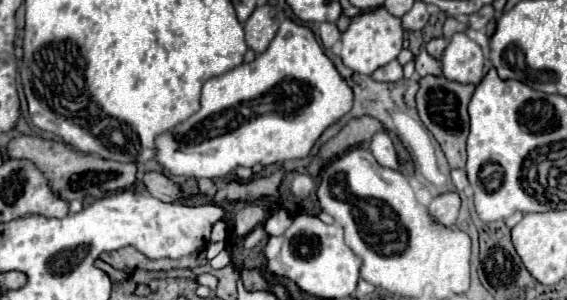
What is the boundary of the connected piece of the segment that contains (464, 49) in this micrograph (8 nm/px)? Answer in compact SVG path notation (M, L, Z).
M454 34L442 56L446 80L478 86L484 76L484 52L466 34Z

